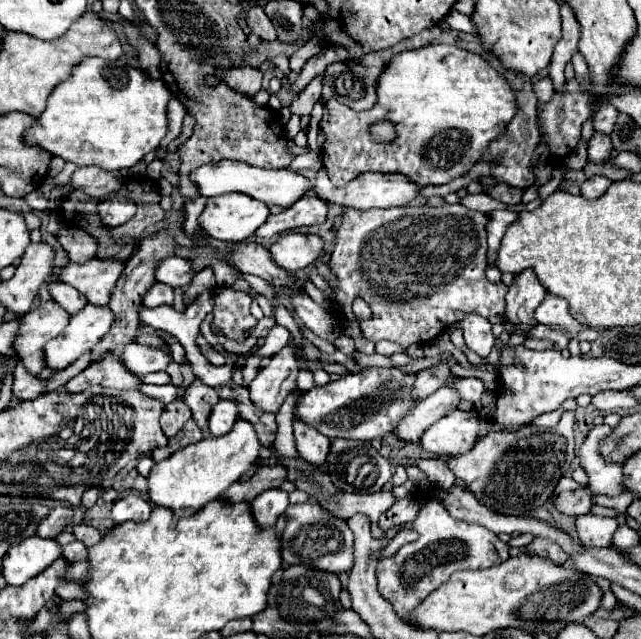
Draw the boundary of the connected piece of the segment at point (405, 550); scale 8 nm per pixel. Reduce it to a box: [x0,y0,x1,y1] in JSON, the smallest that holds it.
[377,489,509,619]

